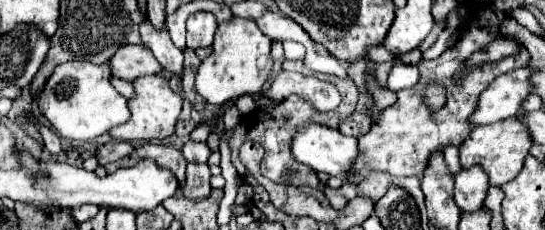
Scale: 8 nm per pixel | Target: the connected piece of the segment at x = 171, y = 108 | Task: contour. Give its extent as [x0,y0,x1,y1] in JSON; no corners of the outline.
[110,75,182,141]

